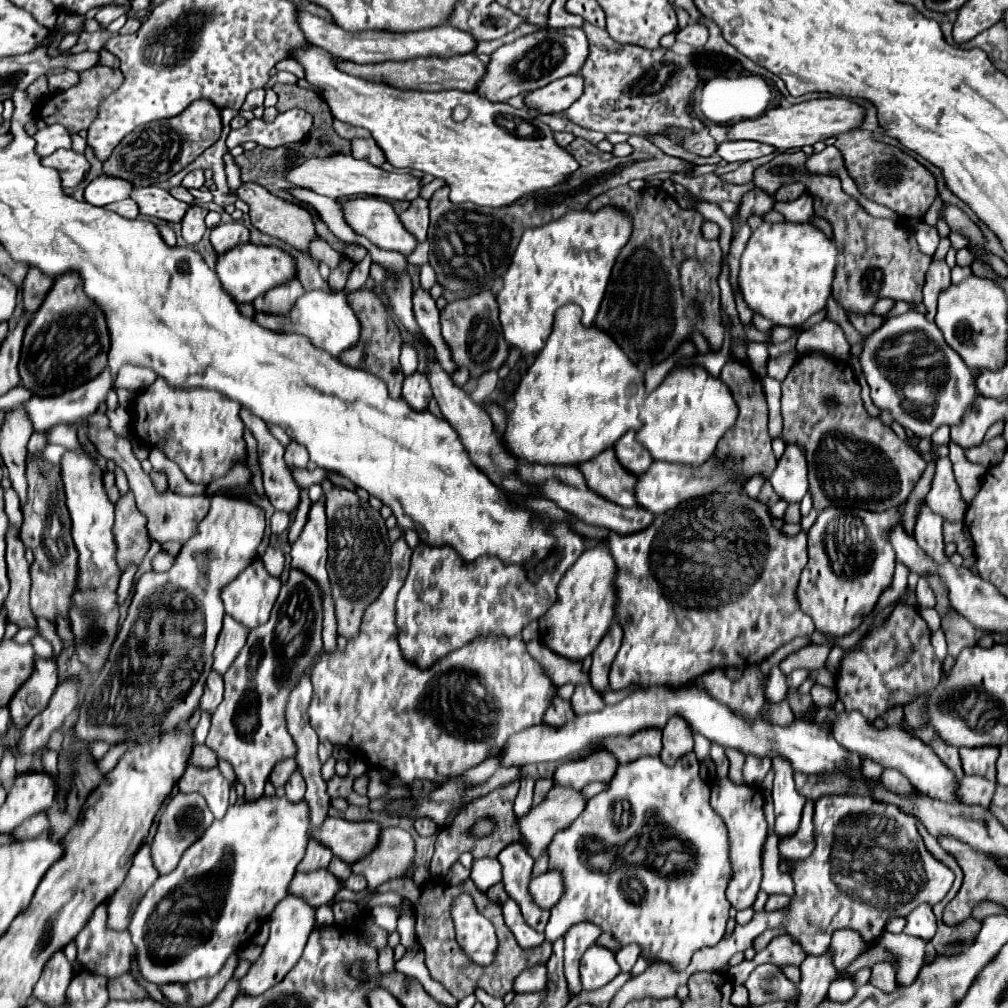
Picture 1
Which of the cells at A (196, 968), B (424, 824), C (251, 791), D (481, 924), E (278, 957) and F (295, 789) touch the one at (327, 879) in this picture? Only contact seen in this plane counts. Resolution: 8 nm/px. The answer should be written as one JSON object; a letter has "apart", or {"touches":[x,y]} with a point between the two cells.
{"A":{"touches":[290,882]},"B":"apart","C":"apart","D":"apart","E":{"touches":[303,897]},"F":"apart"}

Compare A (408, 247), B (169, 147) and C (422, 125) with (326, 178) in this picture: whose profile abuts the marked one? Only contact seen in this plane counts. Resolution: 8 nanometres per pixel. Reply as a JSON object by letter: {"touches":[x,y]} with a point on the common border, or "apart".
{"A":{"touches":[377,197]},"B":"apart","C":{"touches":[401,170]}}

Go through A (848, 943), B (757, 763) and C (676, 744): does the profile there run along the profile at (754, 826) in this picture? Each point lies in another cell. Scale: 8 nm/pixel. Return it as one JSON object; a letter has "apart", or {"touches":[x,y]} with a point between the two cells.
{"A":"apart","B":{"touches":[751,785]},"C":"apart"}

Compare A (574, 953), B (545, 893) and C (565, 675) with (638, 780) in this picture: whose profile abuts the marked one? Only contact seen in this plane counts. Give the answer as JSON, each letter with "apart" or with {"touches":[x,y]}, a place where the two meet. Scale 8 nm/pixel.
{"A":{"touches":[583,920]},"B":{"touches":[562,884]},"C":"apart"}

